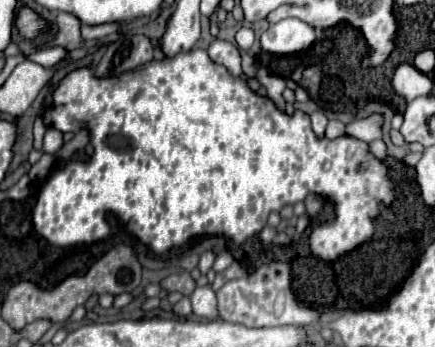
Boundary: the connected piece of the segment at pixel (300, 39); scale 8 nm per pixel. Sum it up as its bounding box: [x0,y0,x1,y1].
[261,19,315,55]

